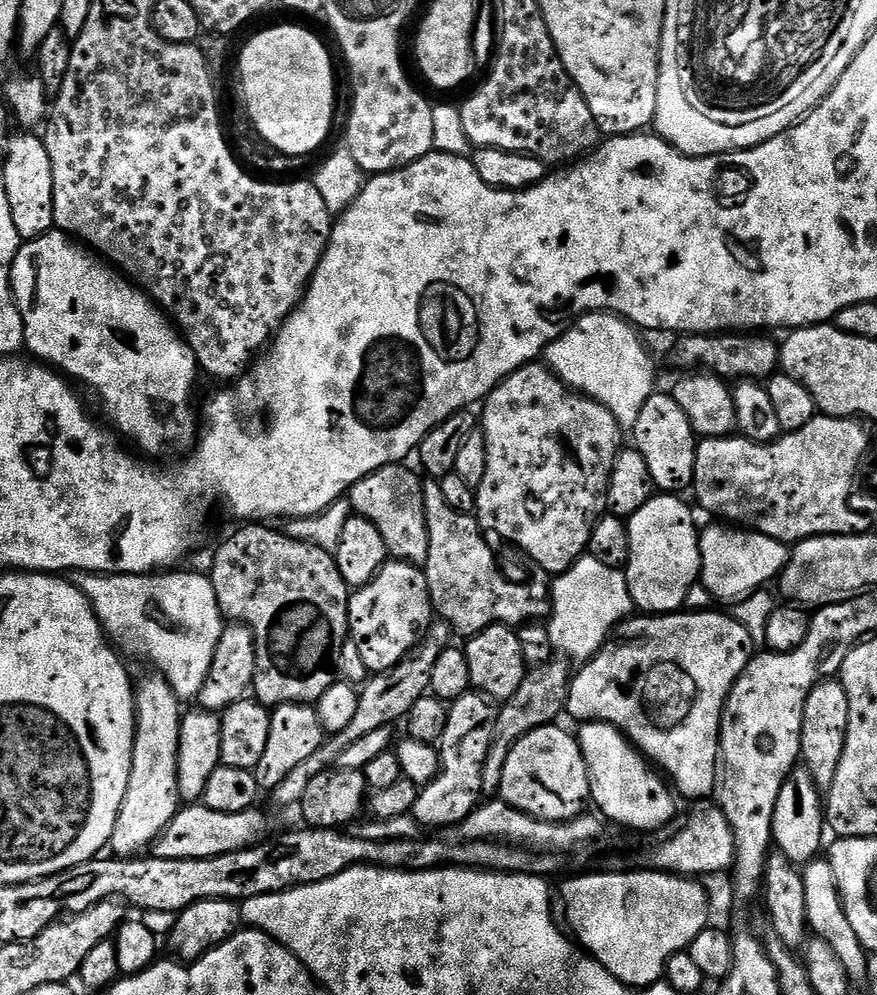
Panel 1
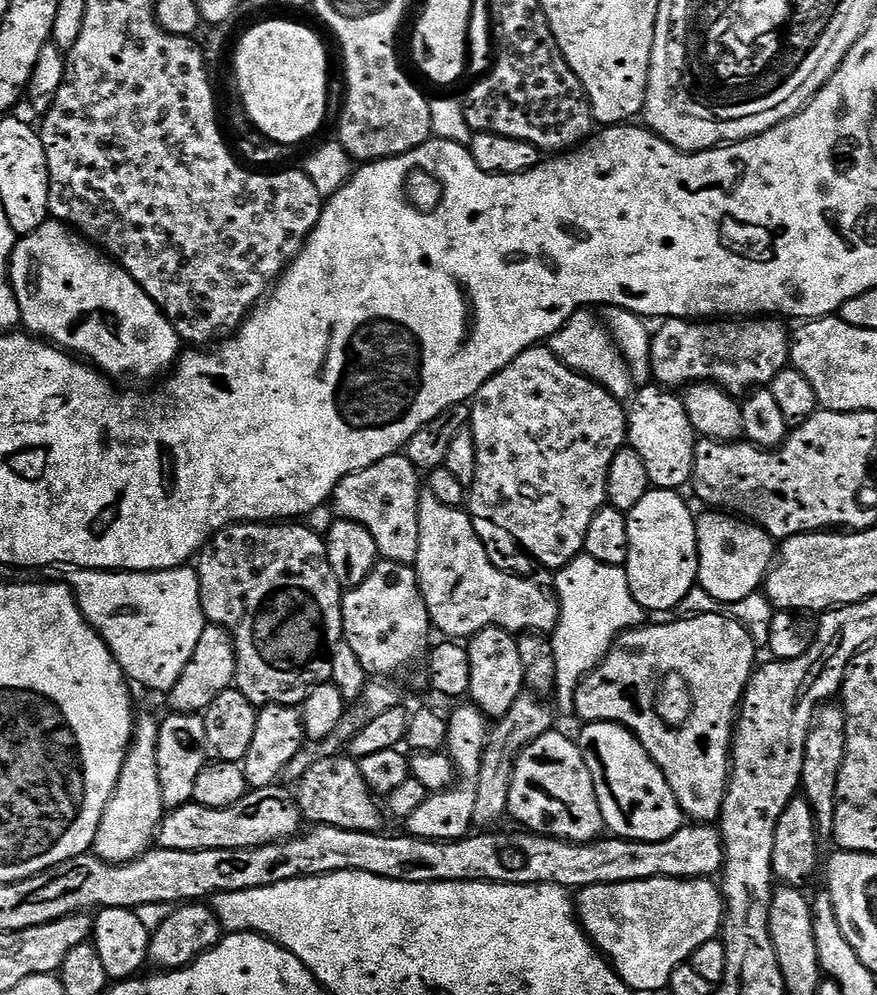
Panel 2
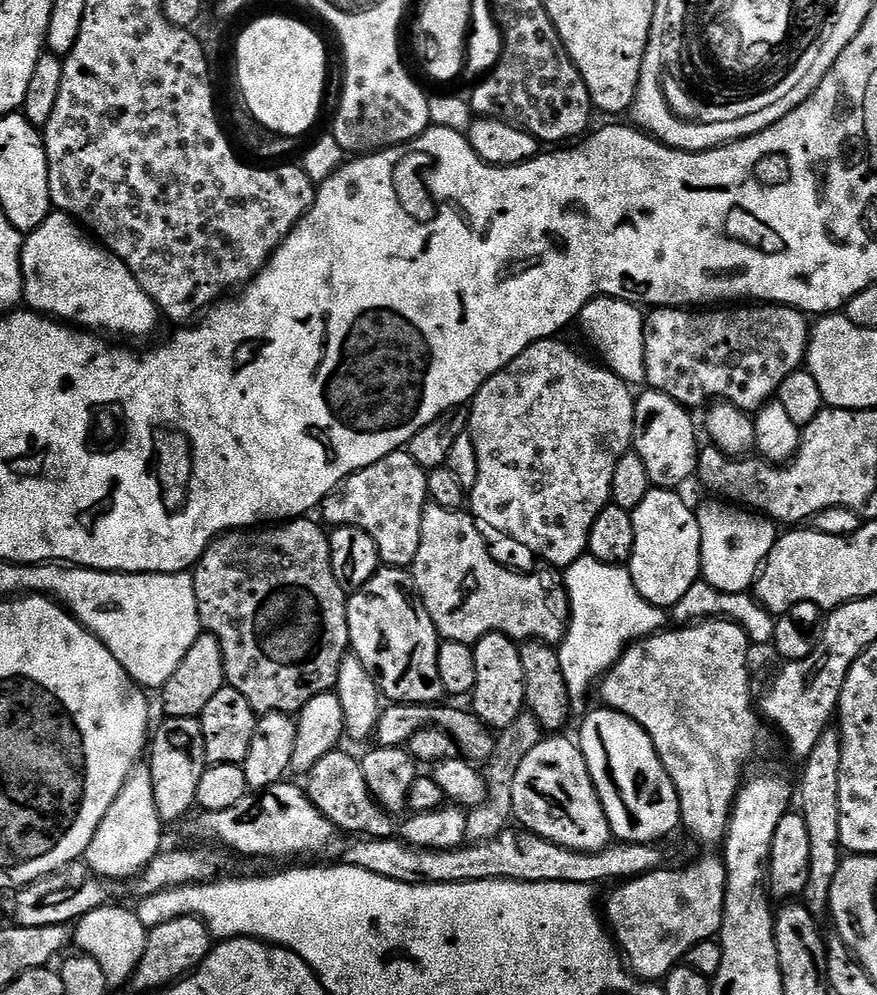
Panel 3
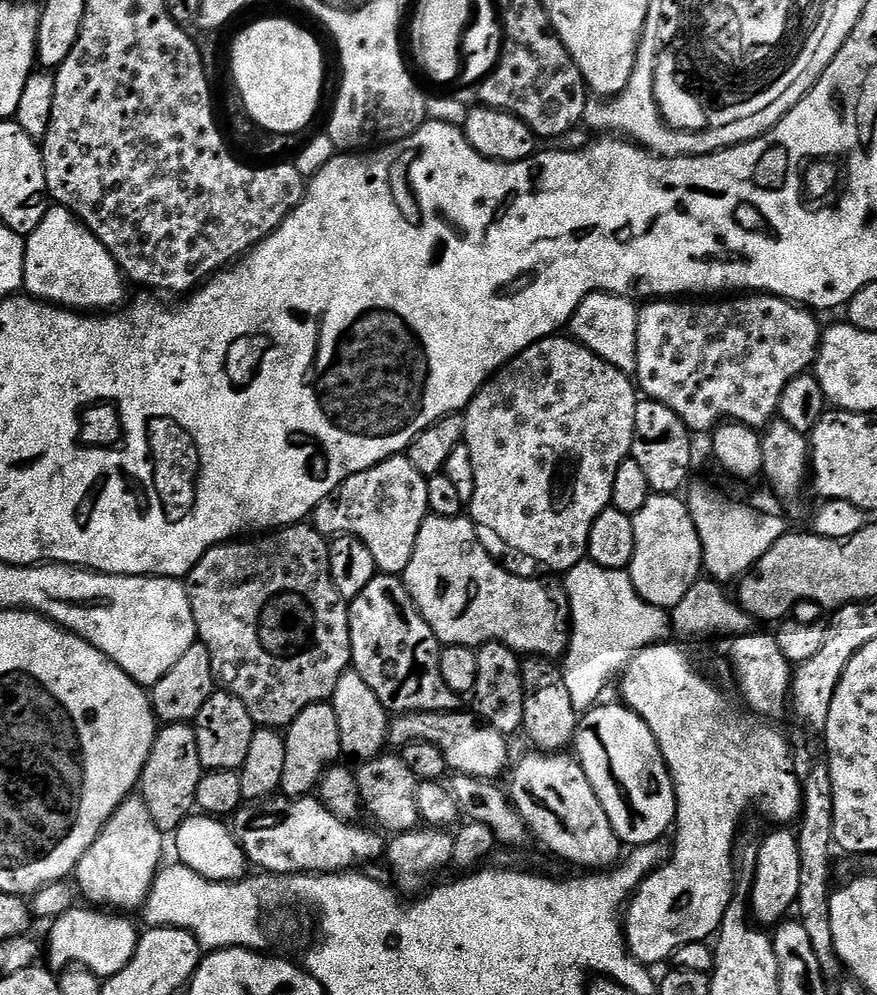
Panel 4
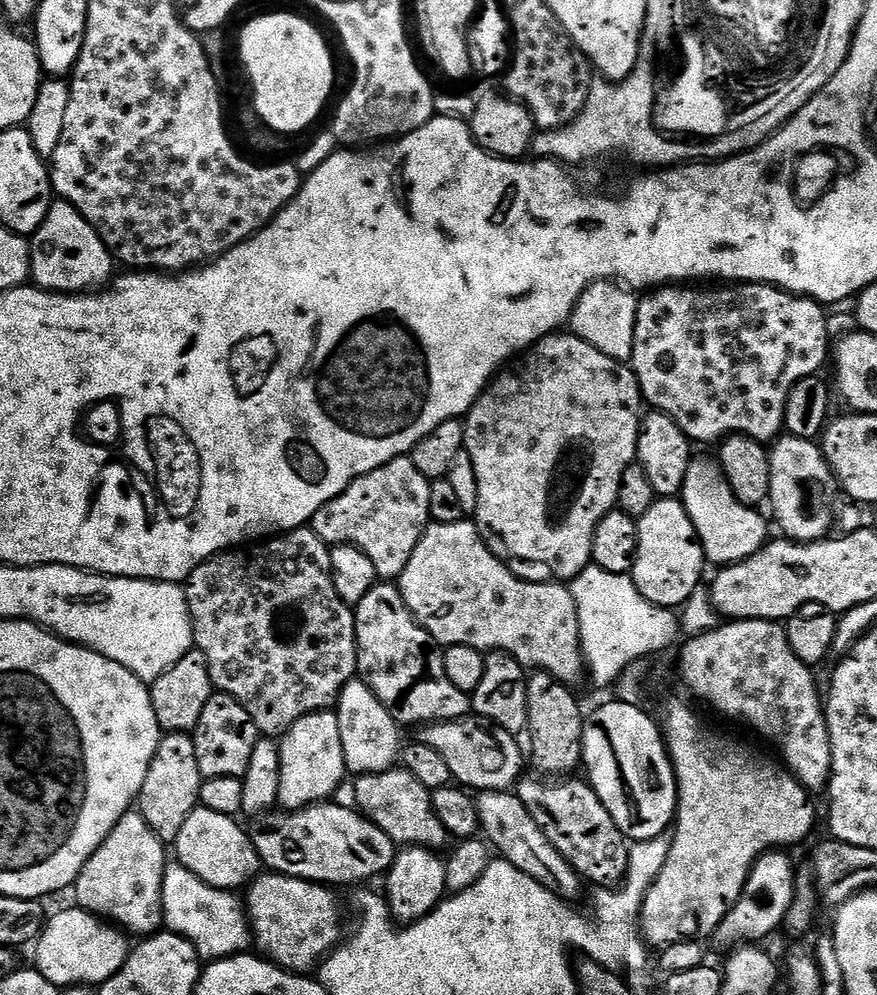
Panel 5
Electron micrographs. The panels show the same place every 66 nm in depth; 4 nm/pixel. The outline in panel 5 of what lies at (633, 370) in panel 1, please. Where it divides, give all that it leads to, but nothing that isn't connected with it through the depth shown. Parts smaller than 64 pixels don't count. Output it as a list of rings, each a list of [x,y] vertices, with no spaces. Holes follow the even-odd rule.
[[[600,281],[591,284],[579,296],[568,326],[571,333],[590,342],[607,357],[620,363],[631,361],[634,344],[634,326],[636,325],[637,306],[639,301],[629,289],[613,281]]]

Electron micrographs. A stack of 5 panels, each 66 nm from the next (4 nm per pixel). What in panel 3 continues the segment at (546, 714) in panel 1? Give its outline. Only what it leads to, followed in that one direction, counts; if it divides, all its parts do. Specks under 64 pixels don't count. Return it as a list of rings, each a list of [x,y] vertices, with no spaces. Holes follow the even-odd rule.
[[[524,711],[510,726],[499,729],[496,736],[496,749],[493,750],[492,756],[486,761],[486,767],[482,775],[486,786],[488,787],[488,796],[484,799],[483,804],[477,808],[471,809],[466,818],[466,841],[468,844],[481,844],[490,842],[490,838],[498,838],[504,829],[509,827],[513,819],[512,803],[514,802],[514,777],[518,775],[518,770],[522,766],[522,758],[538,746],[542,739],[542,729],[538,718],[534,718],[532,713]]]

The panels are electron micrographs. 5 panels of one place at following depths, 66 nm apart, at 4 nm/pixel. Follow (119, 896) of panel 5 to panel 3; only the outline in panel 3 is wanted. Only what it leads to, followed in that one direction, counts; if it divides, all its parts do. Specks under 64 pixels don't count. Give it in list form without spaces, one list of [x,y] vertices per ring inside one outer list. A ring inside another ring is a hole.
[[[141,762],[132,769],[132,773],[126,778],[118,798],[114,798],[110,810],[106,810],[106,818],[102,818],[102,822],[98,822],[98,830],[94,830],[94,838],[90,842],[88,849],[84,851],[83,863],[87,864],[88,869],[102,880],[113,882],[131,881],[139,876],[140,871],[153,858],[160,855],[162,851],[160,839],[163,838],[164,831],[166,831],[166,825],[161,820],[158,814],[158,806],[154,802],[154,782],[150,778],[150,770],[147,763]]]

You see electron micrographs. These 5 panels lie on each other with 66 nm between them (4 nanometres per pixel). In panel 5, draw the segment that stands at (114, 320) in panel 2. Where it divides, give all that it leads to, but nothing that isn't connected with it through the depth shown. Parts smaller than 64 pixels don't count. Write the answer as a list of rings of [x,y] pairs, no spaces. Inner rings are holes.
[[[59,198],[53,199],[42,226],[38,226],[38,230],[32,233],[30,251],[31,283],[37,288],[45,288],[48,292],[79,294],[100,290],[114,276],[114,257],[94,230],[94,226],[90,226],[90,222],[86,222],[86,218],[82,218],[82,214],[74,206]]]

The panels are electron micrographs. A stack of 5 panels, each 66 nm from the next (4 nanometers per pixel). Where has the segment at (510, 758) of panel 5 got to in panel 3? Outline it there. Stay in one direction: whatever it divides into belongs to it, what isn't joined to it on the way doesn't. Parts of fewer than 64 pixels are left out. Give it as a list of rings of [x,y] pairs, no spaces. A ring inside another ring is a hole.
[[[394,704],[381,707],[378,726],[374,737],[375,747],[404,748],[418,734],[427,728],[440,728],[457,746],[459,755],[469,762],[486,762],[496,749],[496,736],[493,729],[484,724],[476,713],[464,708],[444,708],[430,704]]]

